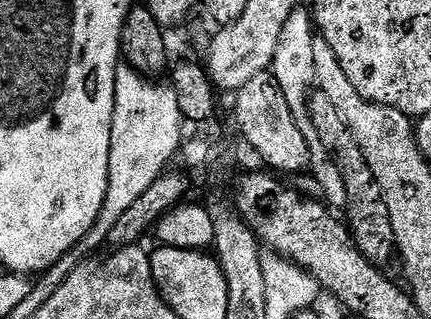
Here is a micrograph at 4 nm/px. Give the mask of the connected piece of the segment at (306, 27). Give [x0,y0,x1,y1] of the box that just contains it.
[271,16,347,209]

